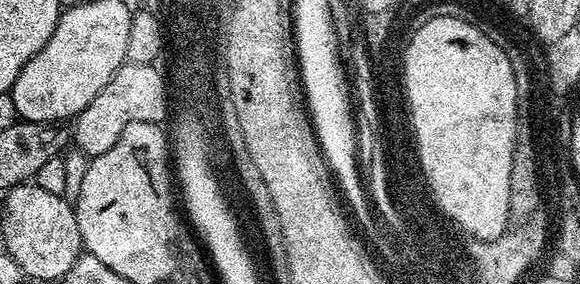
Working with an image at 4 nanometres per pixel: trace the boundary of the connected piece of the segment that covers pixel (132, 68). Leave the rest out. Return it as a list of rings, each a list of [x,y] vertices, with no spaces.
[[[133,62],[120,66],[118,72],[114,72],[114,76],[106,84],[106,88],[102,88],[102,92],[98,92],[98,96],[94,96],[90,104],[86,104],[83,112],[76,115],[74,119],[75,149],[81,150],[83,154],[95,156],[106,152],[106,148],[114,145],[114,140],[122,136],[122,128],[126,128],[126,124],[163,123],[168,110],[170,114],[170,98],[168,102],[169,91],[166,89],[165,75],[161,71],[159,74],[156,69],[155,65],[147,66]]]

